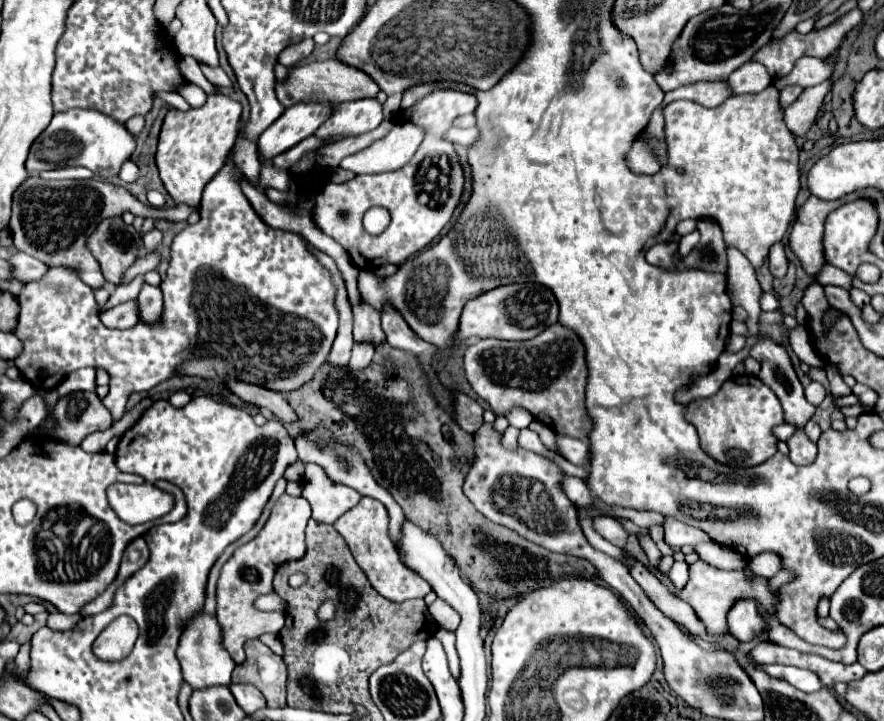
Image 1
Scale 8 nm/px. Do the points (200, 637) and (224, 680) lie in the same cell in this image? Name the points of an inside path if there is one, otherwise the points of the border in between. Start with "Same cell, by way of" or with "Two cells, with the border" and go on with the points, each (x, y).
Same cell, by way of (214, 658)

